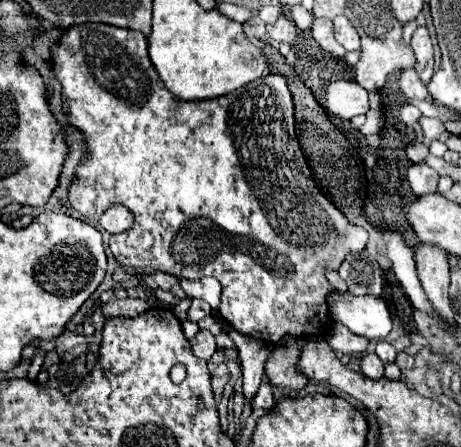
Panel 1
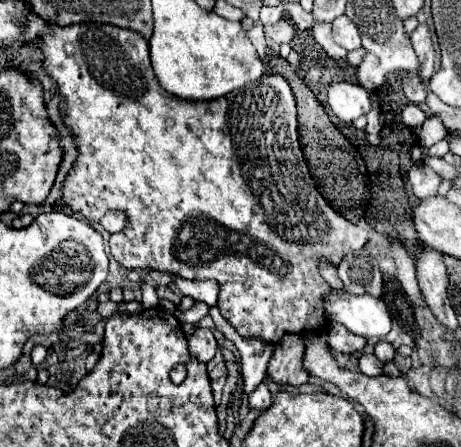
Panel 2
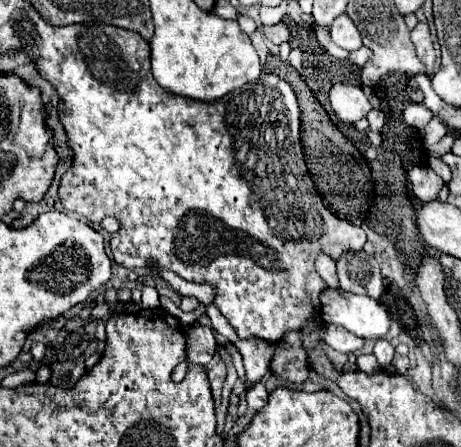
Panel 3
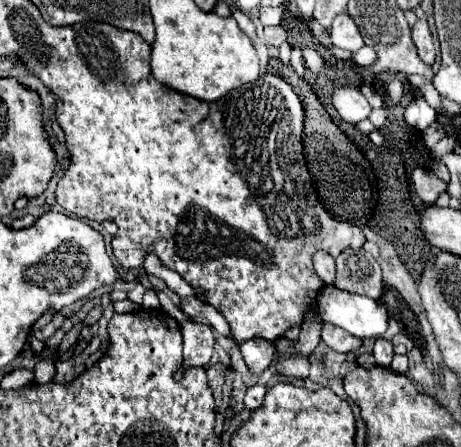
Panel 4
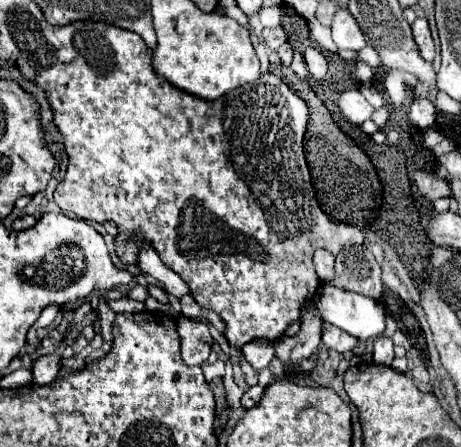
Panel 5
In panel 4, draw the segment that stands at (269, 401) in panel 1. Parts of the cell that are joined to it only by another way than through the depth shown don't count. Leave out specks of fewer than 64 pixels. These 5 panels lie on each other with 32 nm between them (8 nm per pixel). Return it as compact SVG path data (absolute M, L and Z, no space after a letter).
M256 384L252 388L246 390L246 396L244 396L244 402L246 402L246 408L260 408L264 404L264 396L266 396L266 388Z

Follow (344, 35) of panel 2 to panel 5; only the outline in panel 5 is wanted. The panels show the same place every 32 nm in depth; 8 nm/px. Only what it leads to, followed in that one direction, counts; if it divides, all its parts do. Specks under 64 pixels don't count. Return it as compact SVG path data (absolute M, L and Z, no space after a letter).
M338 10L332 20L332 40L344 50L362 50L366 46L364 36L348 10Z

